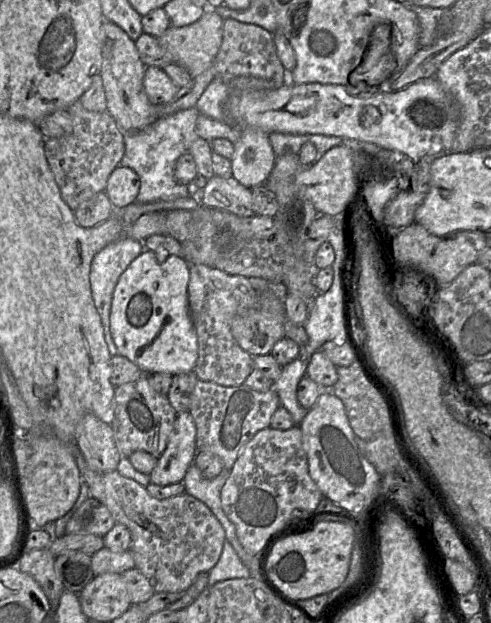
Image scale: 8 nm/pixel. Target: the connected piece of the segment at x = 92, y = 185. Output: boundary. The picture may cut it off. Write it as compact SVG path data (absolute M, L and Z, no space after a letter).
M79 99L67 110L73 123L72 133L45 139L44 153L63 200L75 211L82 203L105 190L110 174L124 155L125 144L122 131L107 111L88 111Z

